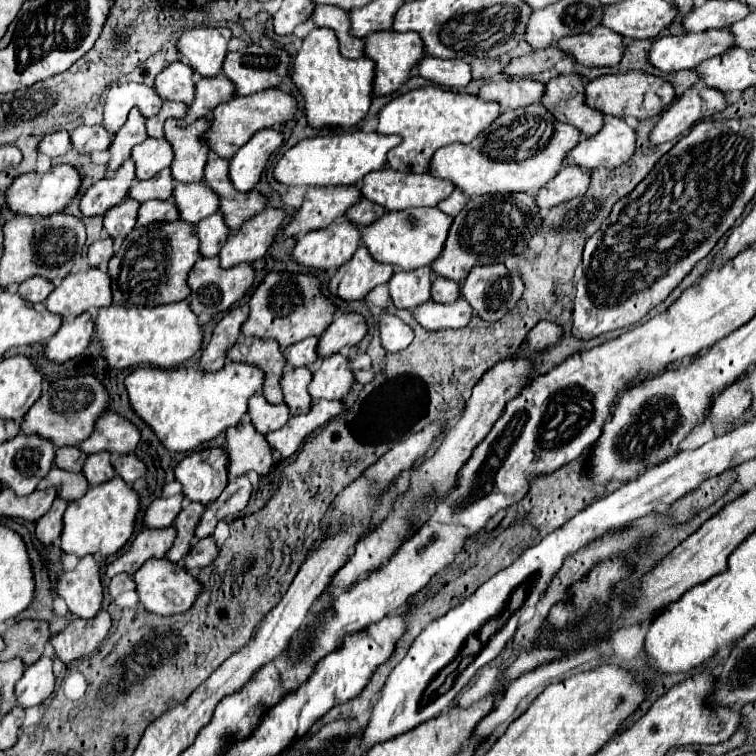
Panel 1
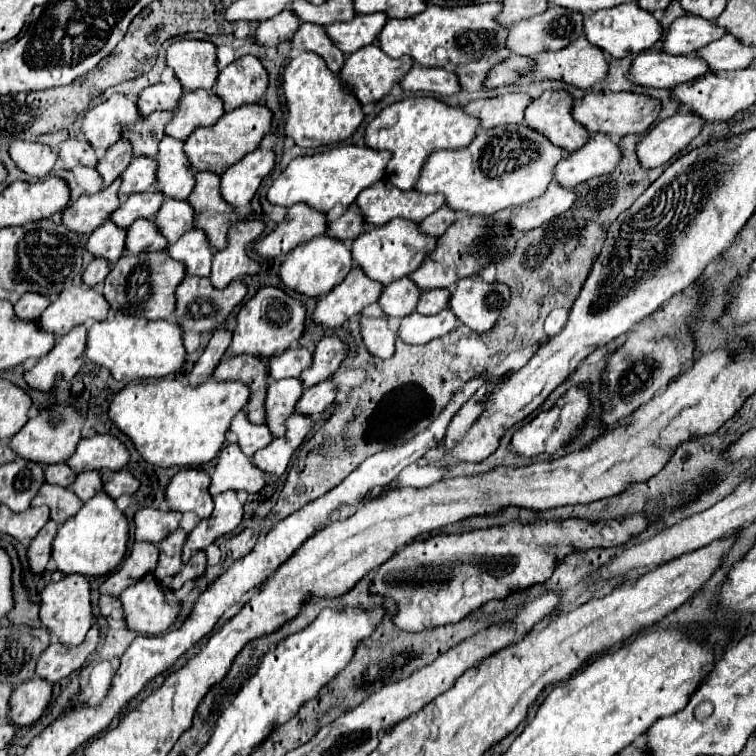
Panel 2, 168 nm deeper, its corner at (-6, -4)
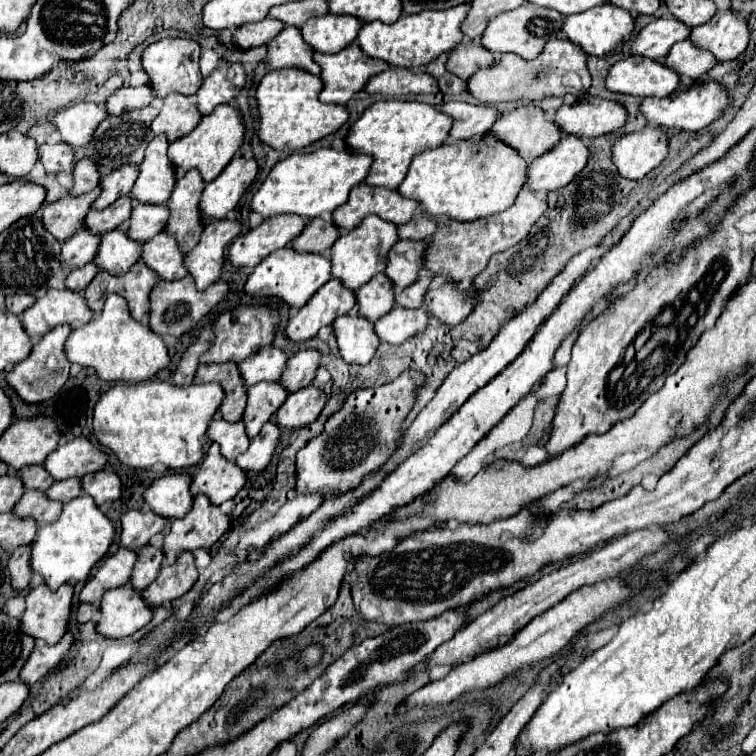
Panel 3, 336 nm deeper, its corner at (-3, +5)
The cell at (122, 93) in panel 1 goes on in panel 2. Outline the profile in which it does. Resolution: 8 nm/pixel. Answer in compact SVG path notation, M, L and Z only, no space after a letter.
M113 95L85 113L81 135L95 151L105 151L121 139L121 129L135 121L139 121L137 105L125 95Z

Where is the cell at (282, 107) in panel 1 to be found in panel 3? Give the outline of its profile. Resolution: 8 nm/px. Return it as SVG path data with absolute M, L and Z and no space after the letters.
M222 104L218 106L218 110L204 116L202 122L188 136L172 142L168 148L168 156L178 170L188 172L190 168L198 168L204 182L210 182L226 168L226 164L240 150L244 142L244 134L246 134L246 126L244 126L244 118L240 110L230 104Z

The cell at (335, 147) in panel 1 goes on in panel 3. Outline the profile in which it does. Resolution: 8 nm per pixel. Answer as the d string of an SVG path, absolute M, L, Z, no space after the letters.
M318 148L310 154L292 154L270 170L268 178L252 198L252 210L260 212L264 218L284 212L300 214L302 218L326 216L326 212L334 212L348 200L354 186L364 182L370 166L372 156L354 154L350 150Z

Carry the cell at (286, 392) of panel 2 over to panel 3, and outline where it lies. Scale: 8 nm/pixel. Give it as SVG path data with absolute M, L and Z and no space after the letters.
M258 382L248 388L248 406L242 420L250 438L260 434L262 426L280 408L284 398L288 398L288 390L280 382Z

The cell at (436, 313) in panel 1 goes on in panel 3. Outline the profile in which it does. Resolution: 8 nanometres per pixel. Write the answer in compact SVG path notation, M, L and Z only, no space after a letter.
M396 306L386 316L382 316L380 320L374 322L374 330L382 342L402 344L402 342L418 336L420 332L424 332L428 322L430 322L430 312L426 306L422 306L418 310L408 310L408 308Z

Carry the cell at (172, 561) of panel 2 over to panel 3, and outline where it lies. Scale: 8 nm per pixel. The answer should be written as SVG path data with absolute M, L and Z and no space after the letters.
M146 544L138 552L138 560L136 560L136 566L134 566L134 572L132 572L130 586L134 586L136 590L144 590L158 576L158 570L162 568L162 562L164 562L162 548Z

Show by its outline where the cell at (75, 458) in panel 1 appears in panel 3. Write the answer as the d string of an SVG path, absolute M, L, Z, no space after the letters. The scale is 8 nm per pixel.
M26 466L26 468L18 470L18 474L22 476L26 488L36 488L36 490L46 492L54 484L52 474L44 466Z

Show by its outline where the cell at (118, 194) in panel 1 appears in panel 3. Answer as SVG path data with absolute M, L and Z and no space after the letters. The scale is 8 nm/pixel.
M98 186L96 190L82 194L82 196L64 196L54 204L48 204L44 208L42 220L44 226L48 226L48 230L52 234L56 234L56 238L60 238L62 242L68 240L72 234L76 234L78 230L84 228L84 216L86 210L92 206L92 202L100 196L102 188Z

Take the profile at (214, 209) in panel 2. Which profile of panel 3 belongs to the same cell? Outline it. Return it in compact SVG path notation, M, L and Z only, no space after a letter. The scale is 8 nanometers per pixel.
M188 170L182 178L178 178L176 188L168 200L170 218L166 232L174 234L180 248L190 252L202 236L204 224L200 218L200 196L206 182L202 180L198 170Z

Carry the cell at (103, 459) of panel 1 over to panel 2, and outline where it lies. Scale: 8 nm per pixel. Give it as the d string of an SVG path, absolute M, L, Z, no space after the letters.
M85 471L81 475L77 475L75 483L71 483L69 487L81 501L89 501L95 493L99 493L103 489L101 483L101 475L97 471Z

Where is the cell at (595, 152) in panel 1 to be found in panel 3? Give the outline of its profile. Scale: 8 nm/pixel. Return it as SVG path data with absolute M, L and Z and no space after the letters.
M564 134L550 152L532 160L526 186L536 190L538 194L558 190L572 182L572 178L586 166L588 158L588 140L574 134Z

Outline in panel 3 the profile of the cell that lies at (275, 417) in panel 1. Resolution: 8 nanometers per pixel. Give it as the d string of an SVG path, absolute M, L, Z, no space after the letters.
M216 414L216 418L210 422L208 438L220 444L222 454L228 460L236 460L250 446L250 436L246 434L244 422L226 422L220 414Z

